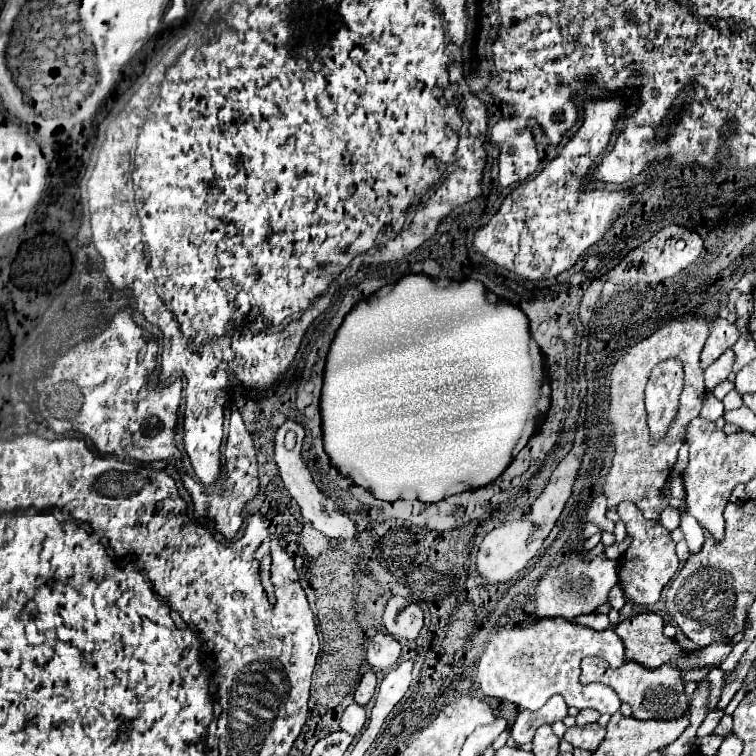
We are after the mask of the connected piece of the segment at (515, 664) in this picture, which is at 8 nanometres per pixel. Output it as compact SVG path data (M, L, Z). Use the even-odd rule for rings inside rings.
M561 617L541 619L527 627L503 627L493 633L477 663L477 677L481 683L481 691L487 697L505 699L527 711L541 709L551 695L559 694L563 695L568 707L589 707L599 713L613 715L621 707L617 693L613 689L605 689L605 685L581 685L579 681L579 663L583 657L589 655L603 657L613 669L627 661L625 649L613 627L595 631Z

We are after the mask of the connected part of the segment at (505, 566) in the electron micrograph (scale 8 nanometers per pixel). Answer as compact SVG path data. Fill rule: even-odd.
M507 521L499 527L495 527L491 533L487 533L487 537L483 539L481 547L479 547L479 555L477 555L477 569L479 573L489 581L489 583L503 583L509 581L513 575L517 575L539 551L543 541L529 541L531 533L537 527L533 527L531 521Z

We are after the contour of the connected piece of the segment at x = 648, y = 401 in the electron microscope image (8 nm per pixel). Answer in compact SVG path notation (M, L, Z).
M669 355L667 361L661 361L651 371L649 383L645 385L645 415L653 441L665 437L665 429L677 415L677 405L689 401L685 393L689 393L685 391L685 365L675 355Z

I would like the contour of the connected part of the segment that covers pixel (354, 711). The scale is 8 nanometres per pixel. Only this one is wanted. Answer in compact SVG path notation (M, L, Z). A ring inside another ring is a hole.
M351 703L341 717L341 729L347 731L349 735L357 735L363 729L363 723L365 723L365 709L357 703Z

